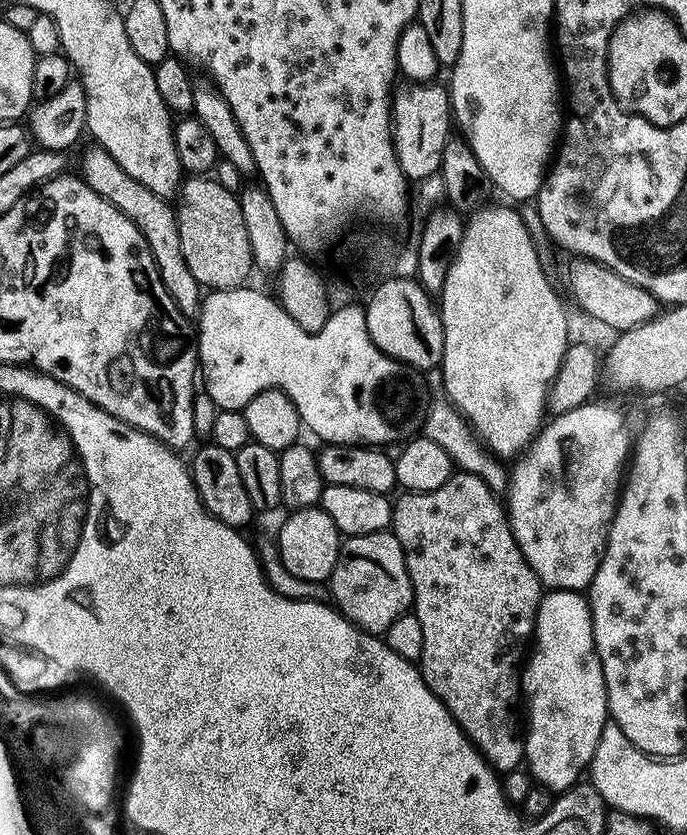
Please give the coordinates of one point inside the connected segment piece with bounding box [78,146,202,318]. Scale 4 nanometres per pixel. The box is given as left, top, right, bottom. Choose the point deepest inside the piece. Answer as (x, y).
(155, 217)

